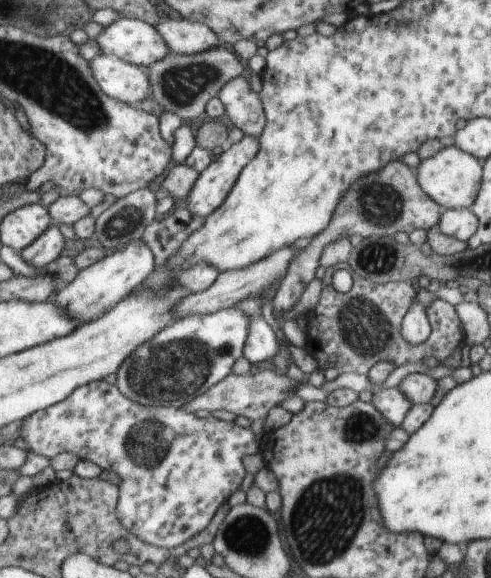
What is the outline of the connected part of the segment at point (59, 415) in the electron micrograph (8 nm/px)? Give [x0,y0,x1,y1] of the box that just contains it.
[19,380,257,549]

